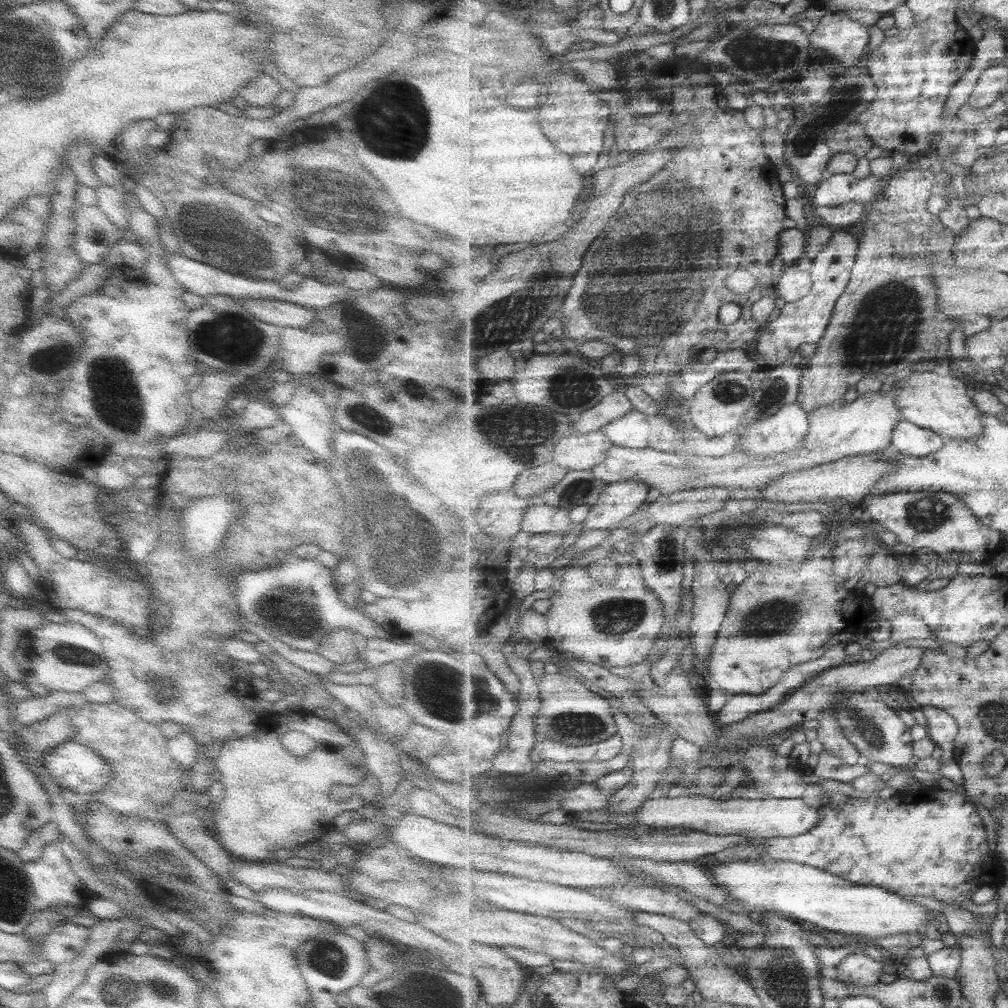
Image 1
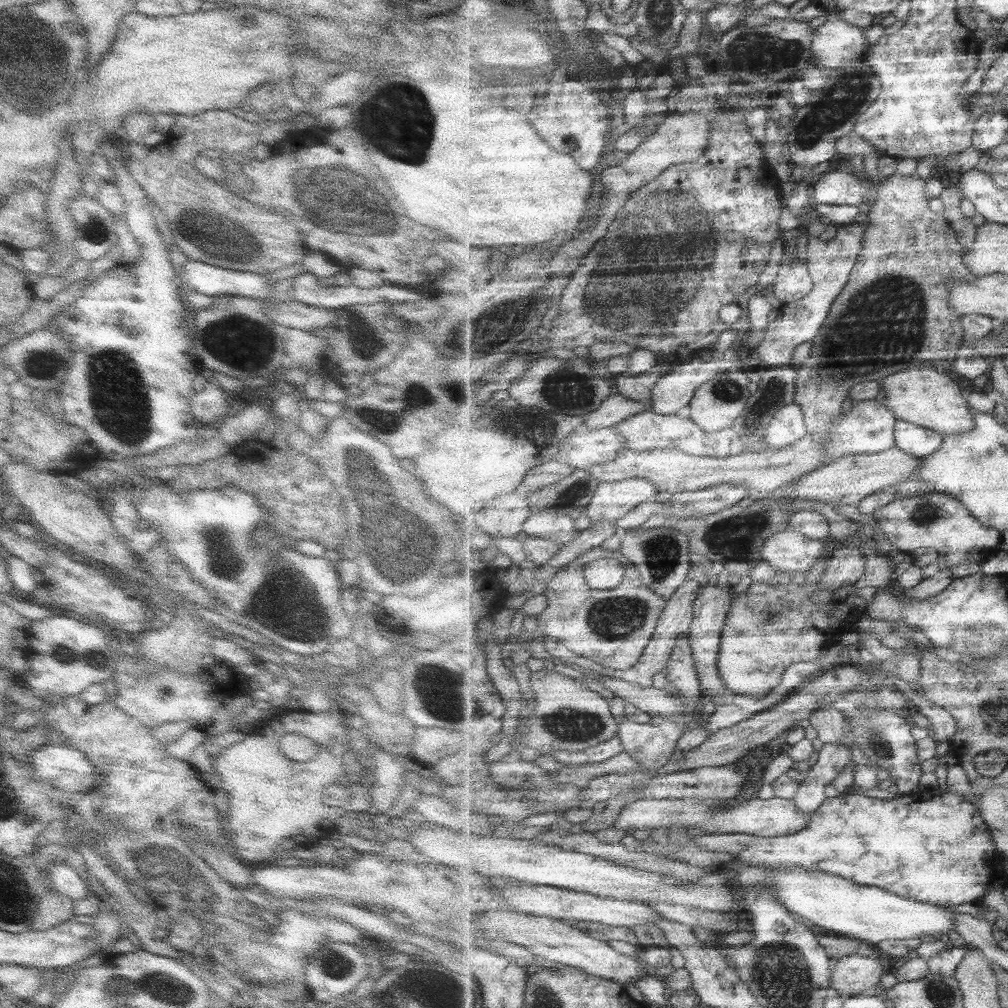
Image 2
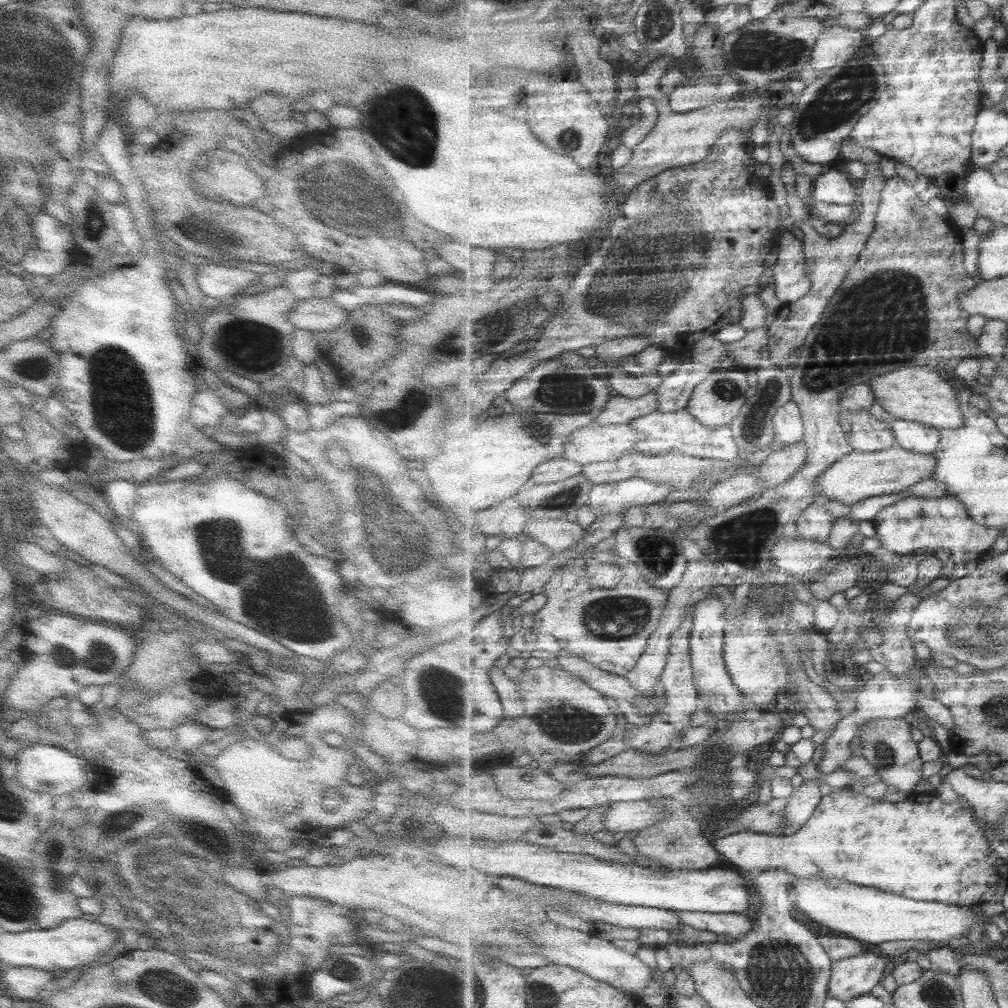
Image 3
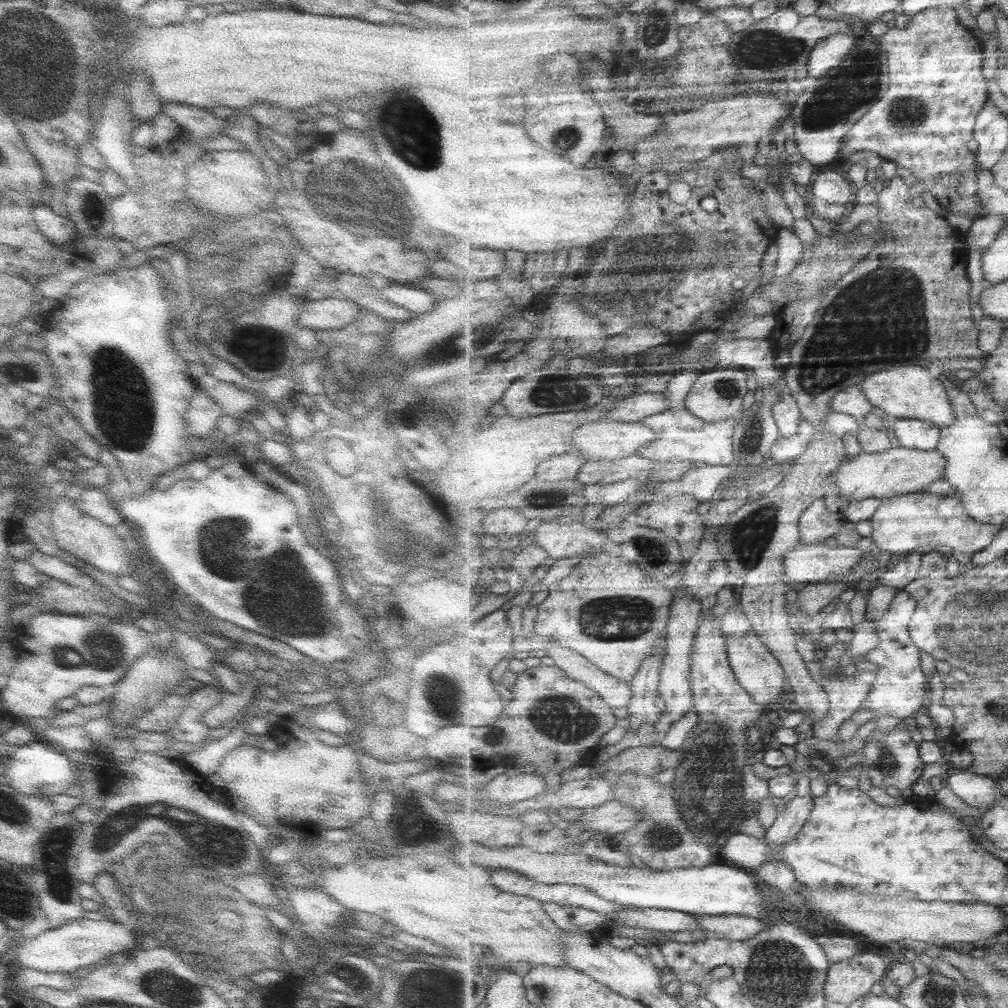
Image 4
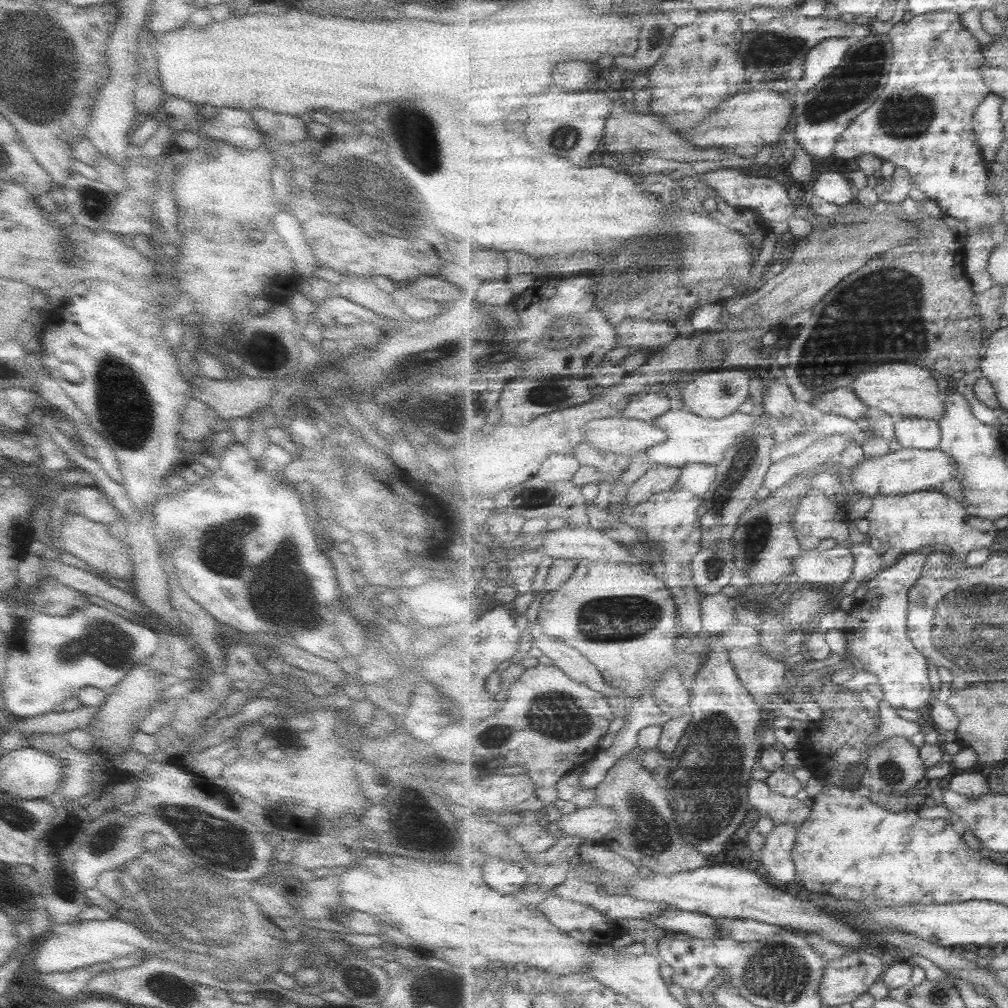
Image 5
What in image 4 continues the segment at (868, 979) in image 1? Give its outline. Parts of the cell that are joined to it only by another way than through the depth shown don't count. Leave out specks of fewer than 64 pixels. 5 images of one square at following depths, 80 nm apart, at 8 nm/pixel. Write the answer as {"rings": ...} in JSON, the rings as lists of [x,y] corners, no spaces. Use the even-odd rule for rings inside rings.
{"rings":[[[862,950],[855,956],[832,963],[828,970],[827,982],[824,986],[826,1000],[833,1003],[845,1003],[846,1005],[861,999],[862,996],[869,995],[871,988],[877,983],[881,983],[886,976],[887,964],[889,961],[884,956],[879,956],[875,952]]]}

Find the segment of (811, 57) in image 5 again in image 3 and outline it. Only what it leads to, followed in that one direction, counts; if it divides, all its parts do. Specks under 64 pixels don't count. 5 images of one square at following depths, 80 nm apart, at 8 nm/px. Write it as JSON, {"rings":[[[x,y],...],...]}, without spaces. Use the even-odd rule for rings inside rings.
{"rings":[[[831,25],[819,36],[809,66],[820,75],[840,67],[856,56],[856,52],[869,42],[864,30]]]}

